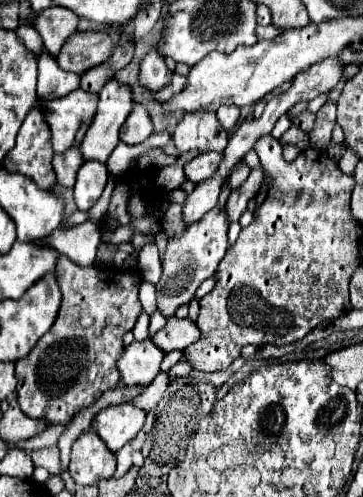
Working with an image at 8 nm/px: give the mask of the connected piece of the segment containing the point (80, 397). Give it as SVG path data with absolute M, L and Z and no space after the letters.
M60 255L60 277L56 281L62 289L60 313L52 329L36 343L36 349L26 359L16 361L16 393L18 405L28 417L64 425L74 413L120 383L116 359L124 351L122 337L132 331L142 305L138 301L140 275L136 271L80 267Z

